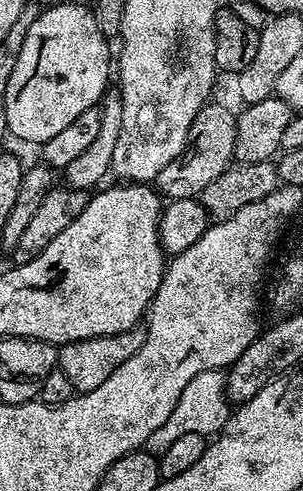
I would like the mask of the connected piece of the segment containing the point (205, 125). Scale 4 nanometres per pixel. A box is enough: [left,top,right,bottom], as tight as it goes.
[156,103,238,201]

